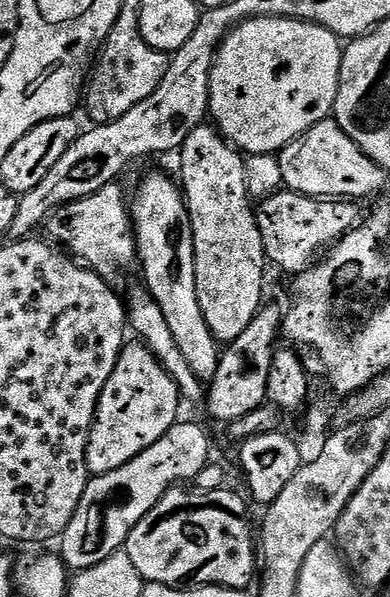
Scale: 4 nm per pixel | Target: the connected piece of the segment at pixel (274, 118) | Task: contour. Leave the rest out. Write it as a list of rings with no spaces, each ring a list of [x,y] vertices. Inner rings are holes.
[[[259,16],[256,20],[247,20],[224,38],[223,45],[215,53],[215,60],[211,64],[211,81],[209,82],[210,119],[213,121],[214,127],[223,133],[223,137],[230,140],[240,152],[252,156],[278,154],[282,152],[286,144],[293,142],[301,134],[305,134],[305,130],[317,126],[317,122],[328,119],[334,113],[342,61],[343,48],[340,37],[329,31],[328,28],[322,28],[319,24],[312,24],[309,20],[290,20],[287,16]]]

